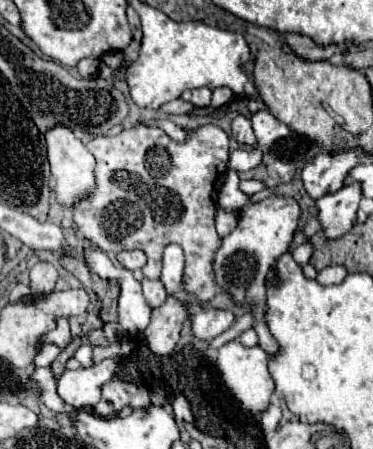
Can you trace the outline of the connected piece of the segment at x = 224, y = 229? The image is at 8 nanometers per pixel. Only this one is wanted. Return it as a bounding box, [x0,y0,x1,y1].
[215,210,237,238]

